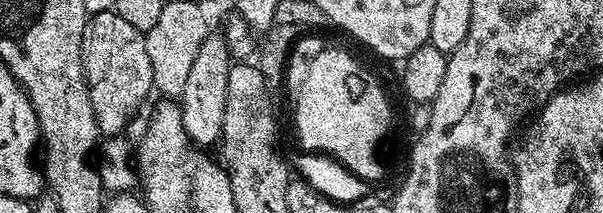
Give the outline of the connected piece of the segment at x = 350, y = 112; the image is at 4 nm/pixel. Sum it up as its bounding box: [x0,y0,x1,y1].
[294,48,392,183]

